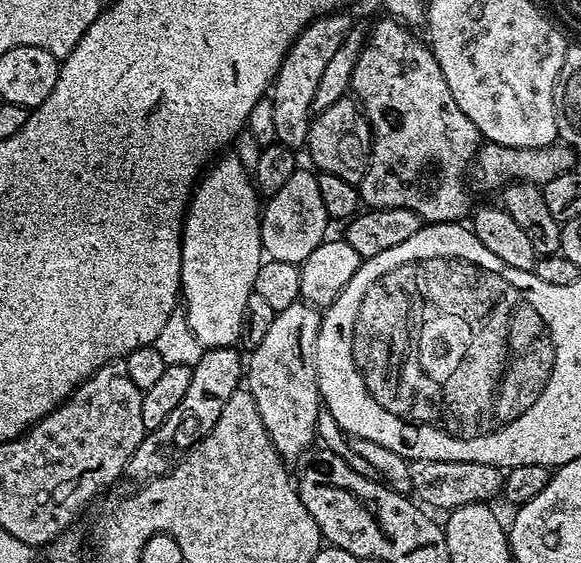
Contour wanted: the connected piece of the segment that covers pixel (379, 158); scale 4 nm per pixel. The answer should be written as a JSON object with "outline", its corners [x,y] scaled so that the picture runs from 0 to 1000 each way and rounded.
{"outline":[[[673,30],[659,32],[632,64],[609,115],[602,156],[640,226],[640,279],[627,318],[616,329],[625,366],[633,371],[706,371],[737,396],[797,391],[797,382],[807,380],[802,313],[830,256],[830,242],[816,215],[788,194],[781,165],[775,165],[775,151],[768,151],[768,137],[761,137],[761,123],[735,75],[723,71],[721,76],[697,43]]]}

